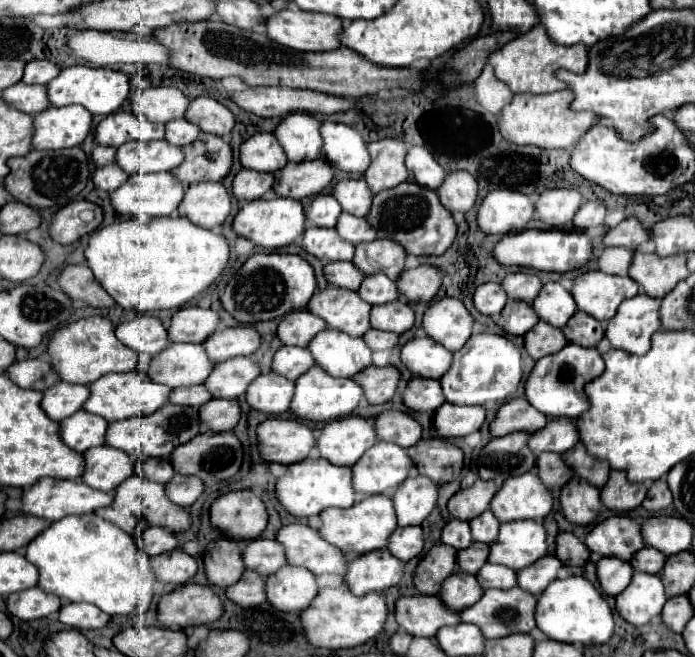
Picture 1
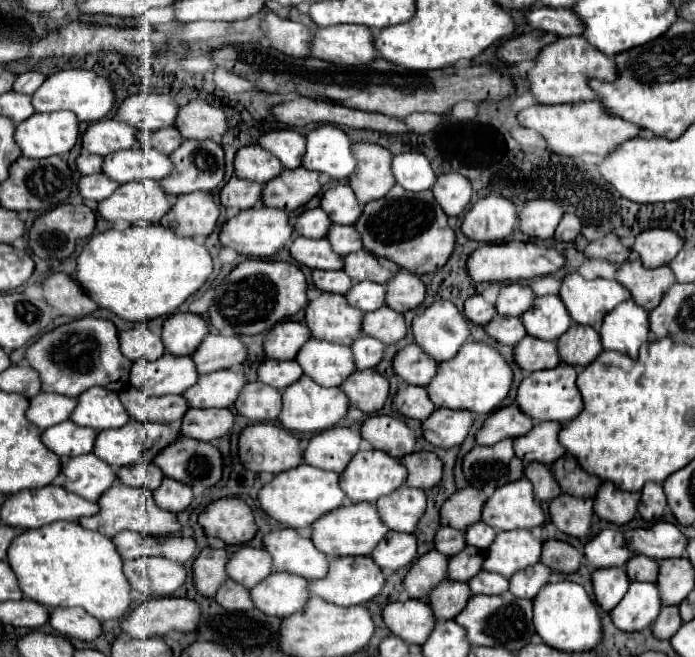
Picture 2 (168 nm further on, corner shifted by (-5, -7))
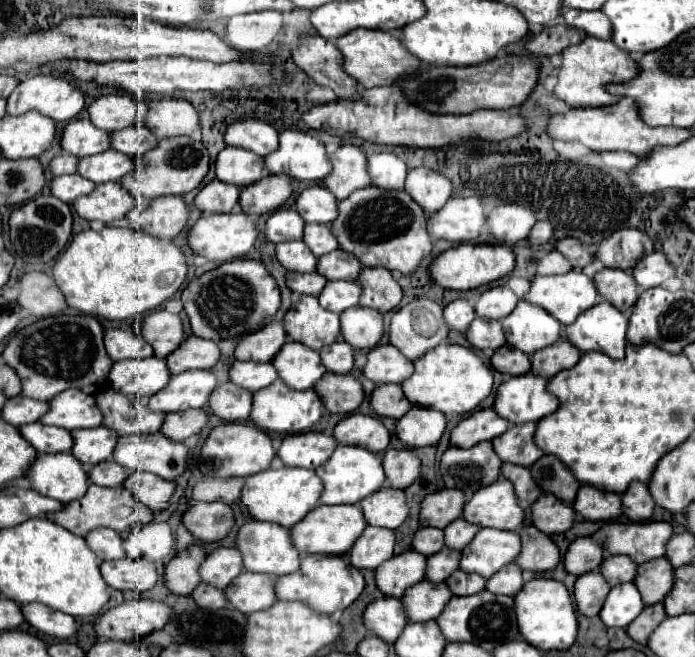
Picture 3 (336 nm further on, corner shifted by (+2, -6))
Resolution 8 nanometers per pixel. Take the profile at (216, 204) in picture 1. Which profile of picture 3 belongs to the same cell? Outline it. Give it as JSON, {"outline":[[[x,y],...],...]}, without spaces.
{"outline":[[[161,196],[151,202],[151,206],[137,214],[131,210],[127,218],[133,222],[135,228],[155,236],[155,238],[169,238],[173,240],[183,232],[189,220],[189,206],[183,196]]]}

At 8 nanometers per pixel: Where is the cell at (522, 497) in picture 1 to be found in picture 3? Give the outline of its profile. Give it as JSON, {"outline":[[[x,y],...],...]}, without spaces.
{"outline":[[[505,478],[481,488],[463,508],[463,518],[477,526],[497,530],[517,530],[525,522],[525,512],[513,492],[513,484]]]}

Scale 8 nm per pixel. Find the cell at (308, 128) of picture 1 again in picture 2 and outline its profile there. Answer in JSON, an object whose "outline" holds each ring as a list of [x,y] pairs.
{"outline":[[[274,129],[258,139],[260,147],[268,149],[274,157],[280,159],[280,163],[286,169],[296,169],[300,167],[300,161],[304,157],[304,135],[292,129]]]}

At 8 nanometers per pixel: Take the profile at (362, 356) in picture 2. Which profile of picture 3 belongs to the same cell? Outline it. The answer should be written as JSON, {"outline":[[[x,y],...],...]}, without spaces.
{"outline":[[[337,340],[329,348],[321,348],[321,360],[327,370],[337,374],[349,374],[355,364],[355,350],[345,340]]]}

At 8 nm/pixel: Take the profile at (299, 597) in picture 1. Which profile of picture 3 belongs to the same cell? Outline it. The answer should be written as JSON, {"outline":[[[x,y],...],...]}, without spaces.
{"outline":[[[243,572],[239,574],[225,594],[229,602],[243,614],[253,614],[265,608],[271,608],[277,602],[277,592],[273,592],[273,576]]]}

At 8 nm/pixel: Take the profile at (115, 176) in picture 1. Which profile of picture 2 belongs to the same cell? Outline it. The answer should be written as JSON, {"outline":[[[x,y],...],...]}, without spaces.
{"outline":[[[102,173],[86,175],[86,177],[80,177],[80,181],[78,181],[78,193],[84,199],[92,199],[92,201],[102,201],[102,199],[110,197],[114,193],[114,189],[116,189],[116,183],[108,181]]]}

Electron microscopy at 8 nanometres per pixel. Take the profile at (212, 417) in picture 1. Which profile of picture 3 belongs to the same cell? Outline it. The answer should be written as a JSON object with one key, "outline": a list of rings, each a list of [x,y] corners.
{"outline":[[[205,410],[173,412],[173,414],[165,416],[161,432],[175,442],[183,442],[189,436],[199,434],[207,426],[207,420],[209,420],[209,414]]]}

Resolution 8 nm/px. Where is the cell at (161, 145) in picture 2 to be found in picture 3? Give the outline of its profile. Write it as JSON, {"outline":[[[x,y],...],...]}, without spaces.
{"outline":[[[129,126],[125,130],[113,132],[113,140],[111,146],[117,152],[129,154],[129,156],[141,156],[153,148],[157,148],[159,140],[153,136],[153,132],[149,132],[149,128],[141,128],[141,126]]]}

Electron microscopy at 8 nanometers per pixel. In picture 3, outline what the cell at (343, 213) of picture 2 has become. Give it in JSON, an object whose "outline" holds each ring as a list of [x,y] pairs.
{"outline":[[[311,186],[303,190],[295,202],[297,212],[307,224],[331,224],[337,218],[339,200],[325,186]]]}

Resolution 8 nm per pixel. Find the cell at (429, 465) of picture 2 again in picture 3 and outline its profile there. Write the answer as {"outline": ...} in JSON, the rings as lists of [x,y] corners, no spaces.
{"outline":[[[389,448],[383,456],[383,468],[393,488],[409,488],[421,474],[421,460],[411,448]]]}

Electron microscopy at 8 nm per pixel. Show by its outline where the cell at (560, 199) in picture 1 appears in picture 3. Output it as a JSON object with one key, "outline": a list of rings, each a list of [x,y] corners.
{"outline":[[[503,204],[489,212],[487,226],[491,234],[503,244],[525,240],[537,222],[535,212],[525,204]]]}

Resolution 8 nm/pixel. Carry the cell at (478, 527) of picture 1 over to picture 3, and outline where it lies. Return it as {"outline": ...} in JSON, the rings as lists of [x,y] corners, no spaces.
{"outline":[[[459,518],[443,530],[445,532],[445,546],[455,548],[455,550],[463,550],[473,540],[477,530],[479,530],[479,526],[473,526],[467,520]]]}

